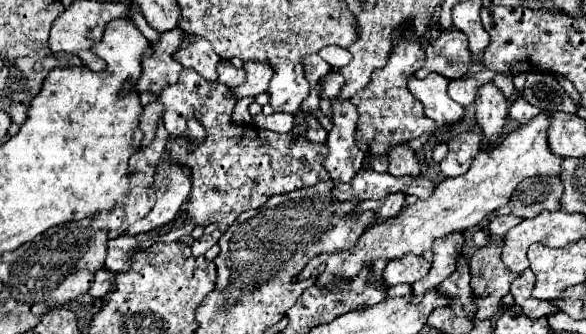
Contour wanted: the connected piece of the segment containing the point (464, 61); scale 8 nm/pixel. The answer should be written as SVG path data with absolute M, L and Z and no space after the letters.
M458 29L442 33L438 39L426 45L426 63L416 73L418 79L424 79L428 73L440 73L446 79L458 79L468 73L472 65L472 55L468 53L468 37Z

